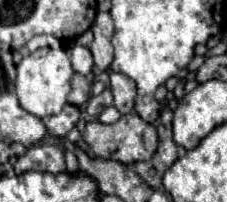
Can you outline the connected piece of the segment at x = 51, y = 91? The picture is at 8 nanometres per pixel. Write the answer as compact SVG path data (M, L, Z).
M40 48L28 56L22 58L22 62L18 64L18 76L16 76L16 94L18 94L18 102L20 106L46 120L48 116L60 114L68 94L70 94L70 80L74 76L70 58L64 50L52 50L52 48Z

